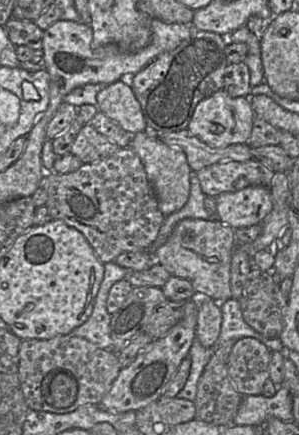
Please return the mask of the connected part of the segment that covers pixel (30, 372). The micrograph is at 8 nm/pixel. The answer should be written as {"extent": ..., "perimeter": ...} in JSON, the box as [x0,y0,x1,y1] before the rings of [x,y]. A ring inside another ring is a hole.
{"extent":[19,335,121,414],"perimeter":[[[74,335],[56,336],[49,340],[26,339],[19,347],[19,382],[30,410],[66,414],[87,404],[99,405],[110,390],[121,367],[117,354],[111,350],[99,348],[94,343]]]}

